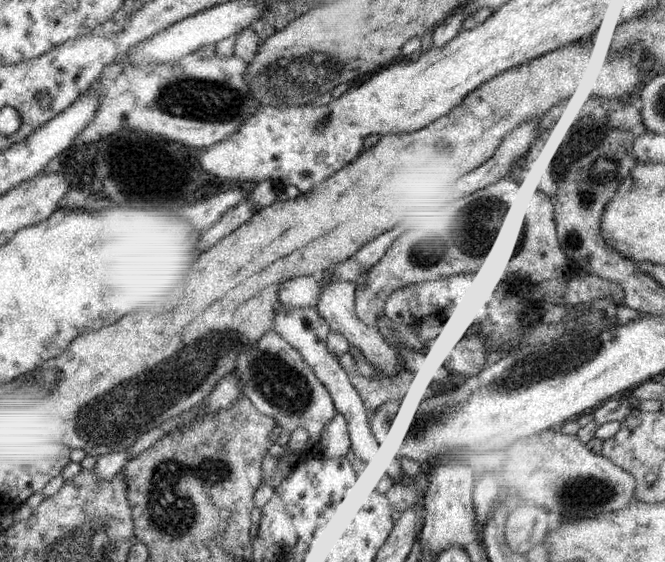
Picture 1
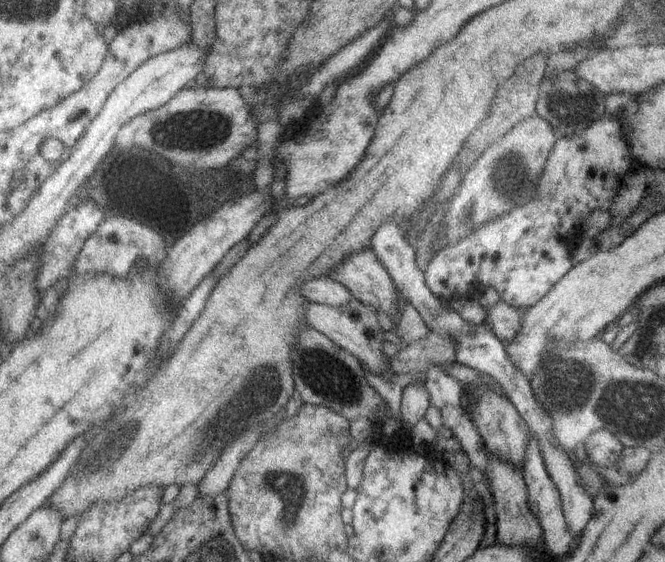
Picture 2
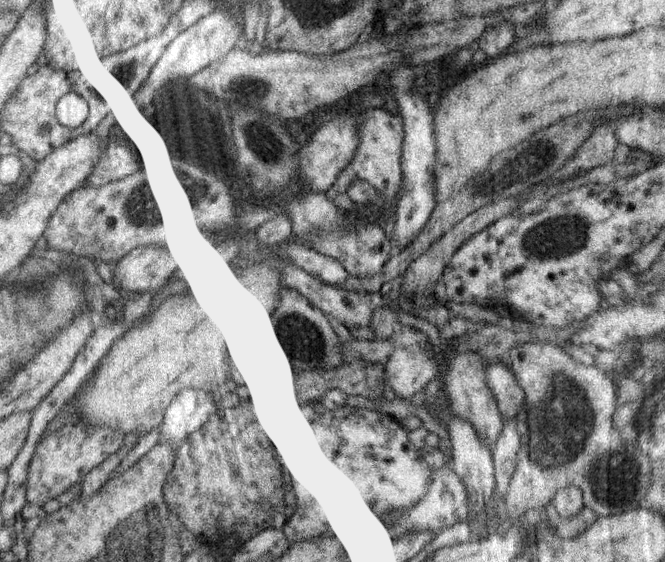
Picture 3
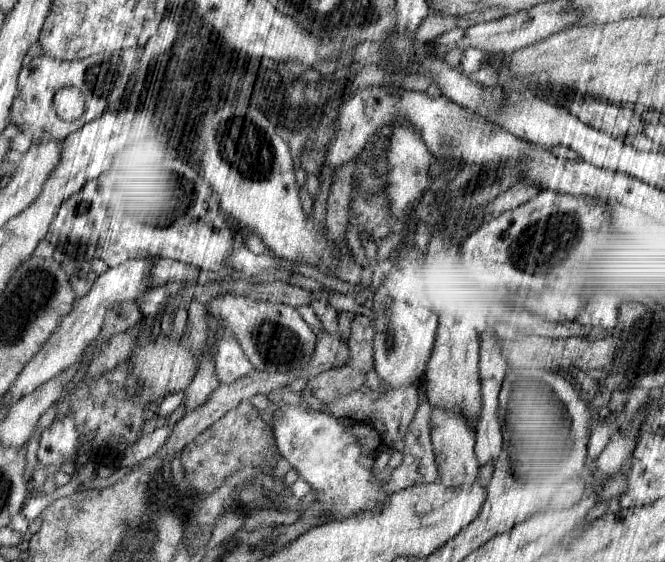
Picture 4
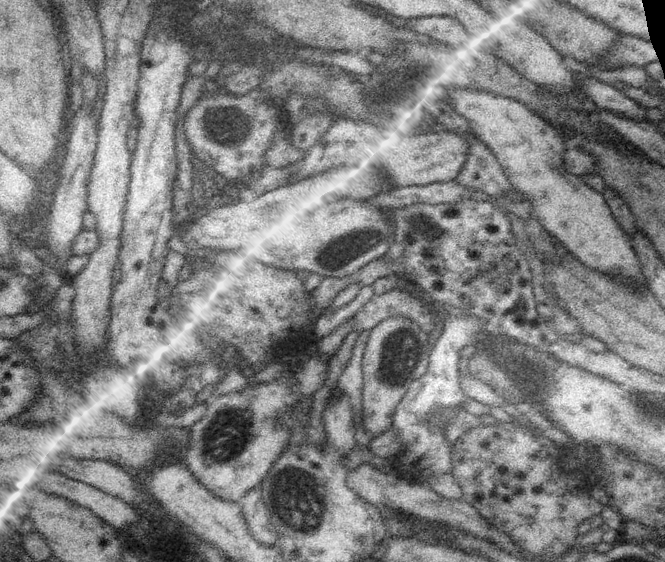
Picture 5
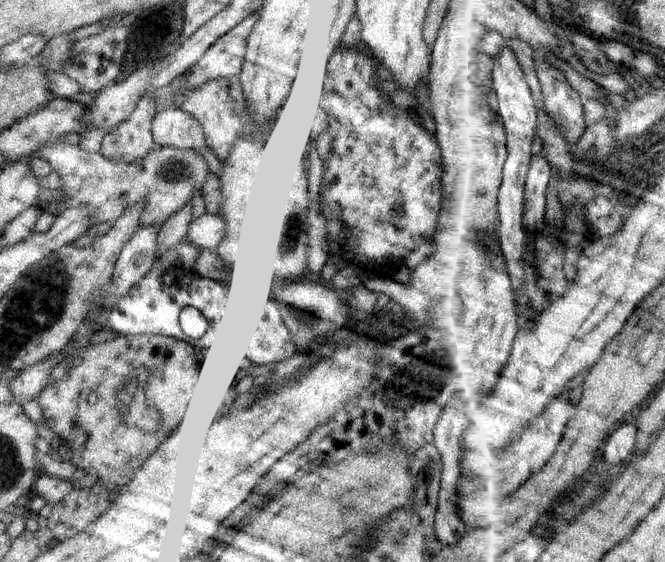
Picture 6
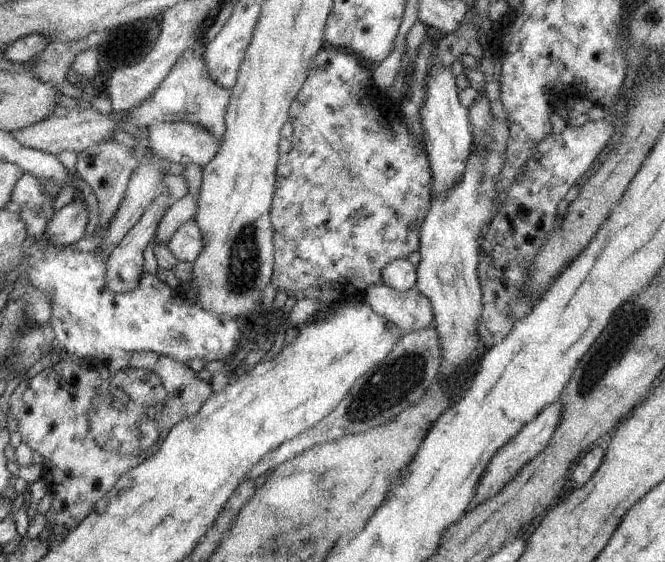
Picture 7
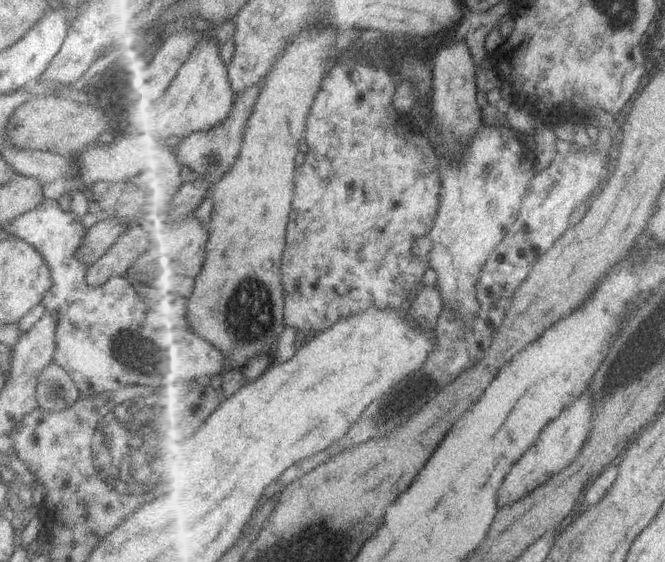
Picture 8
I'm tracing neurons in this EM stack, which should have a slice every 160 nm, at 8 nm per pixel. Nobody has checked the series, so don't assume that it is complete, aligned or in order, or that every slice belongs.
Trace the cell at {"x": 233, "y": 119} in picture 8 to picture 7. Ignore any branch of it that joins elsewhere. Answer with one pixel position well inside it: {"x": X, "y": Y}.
{"x": 177, "y": 142}

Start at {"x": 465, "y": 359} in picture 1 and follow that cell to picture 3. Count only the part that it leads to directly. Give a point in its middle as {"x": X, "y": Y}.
{"x": 565, "y": 431}

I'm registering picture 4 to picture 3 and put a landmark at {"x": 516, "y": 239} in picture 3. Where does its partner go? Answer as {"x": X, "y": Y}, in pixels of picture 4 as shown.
{"x": 510, "y": 245}

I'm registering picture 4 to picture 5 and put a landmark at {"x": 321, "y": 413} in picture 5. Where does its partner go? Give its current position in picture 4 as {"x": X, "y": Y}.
{"x": 238, "y": 241}

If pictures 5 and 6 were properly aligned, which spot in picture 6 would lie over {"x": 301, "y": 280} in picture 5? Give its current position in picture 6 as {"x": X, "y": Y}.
{"x": 408, "y": 248}

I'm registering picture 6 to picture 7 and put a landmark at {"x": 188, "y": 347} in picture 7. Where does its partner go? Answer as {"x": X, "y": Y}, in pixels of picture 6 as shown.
{"x": 198, "y": 328}

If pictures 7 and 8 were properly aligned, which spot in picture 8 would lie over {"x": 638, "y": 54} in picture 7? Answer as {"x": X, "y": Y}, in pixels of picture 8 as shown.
{"x": 651, "y": 80}

